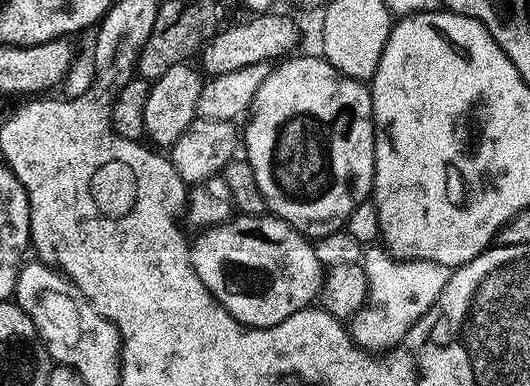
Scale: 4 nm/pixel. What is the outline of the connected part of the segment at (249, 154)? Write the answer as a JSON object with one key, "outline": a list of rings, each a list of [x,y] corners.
{"outline":[[[322,56],[317,58],[290,58],[287,62],[279,61],[271,69],[264,84],[256,92],[254,102],[250,105],[248,119],[250,123],[244,130],[244,158],[252,164],[252,172],[256,172],[256,184],[260,184],[260,192],[264,196],[266,205],[271,215],[283,218],[289,226],[299,230],[311,240],[323,238],[325,234],[331,234],[337,230],[343,229],[347,225],[346,217],[361,204],[362,201],[371,197],[374,188],[374,109],[370,99],[369,89],[361,81],[342,75],[340,71],[326,61]]]}

